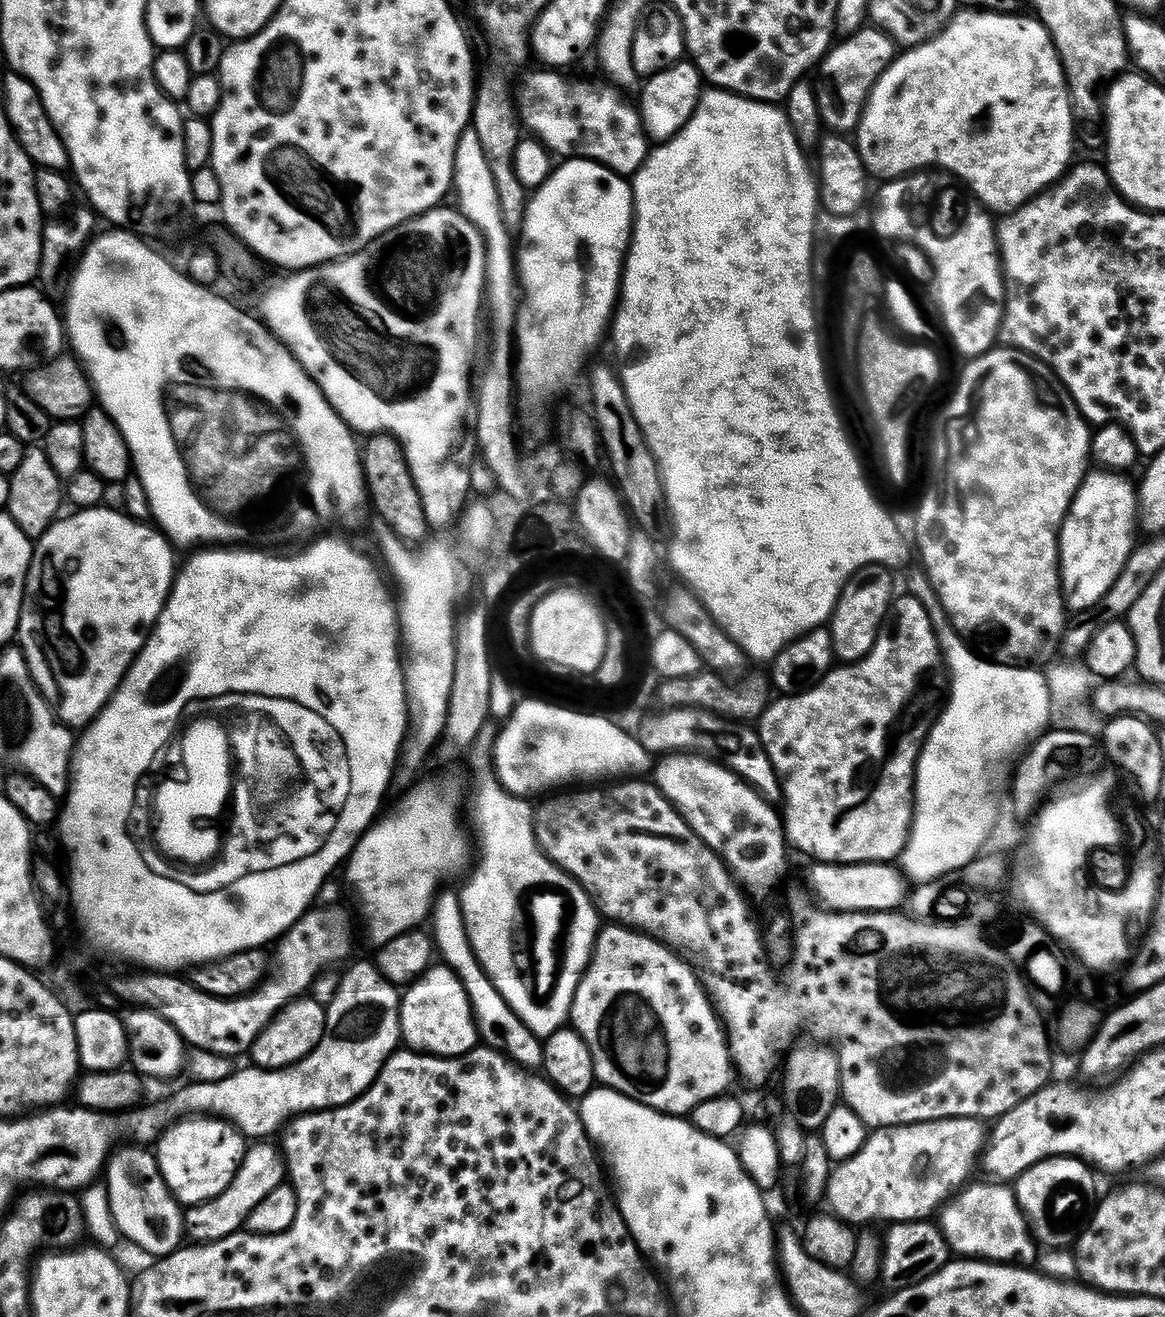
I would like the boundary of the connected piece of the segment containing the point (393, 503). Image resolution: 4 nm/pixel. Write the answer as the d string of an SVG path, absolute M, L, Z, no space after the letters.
M384 432L373 435L369 440L371 441L368 446L365 445L362 459L365 483L369 487L373 505L376 504L377 515L388 522L399 538L415 544L414 542L424 539L427 532L430 532L430 525L425 518L420 491L413 482L403 445L395 437Z

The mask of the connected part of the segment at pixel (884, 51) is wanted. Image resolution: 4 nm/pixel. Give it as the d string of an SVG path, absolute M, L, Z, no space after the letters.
M865 26L845 42L840 43L837 43L820 61L818 65L820 77L814 80L814 91L821 125L827 131L829 128L832 132L838 132L834 134L852 134L860 125L864 107L868 105L868 96L879 82L880 75L896 59L898 48L891 37L875 26Z

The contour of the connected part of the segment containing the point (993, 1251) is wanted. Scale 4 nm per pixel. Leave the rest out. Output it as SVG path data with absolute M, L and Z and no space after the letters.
M1007 1183L992 1184L984 1188L984 1204L968 1205L964 1200L953 1199L939 1213L938 1224L948 1240L949 1249L960 1258L975 1254L984 1262L1015 1262L1020 1266L1031 1265L1031 1260L1036 1256L1037 1241L1034 1239L1033 1229L1032 1232L1028 1229L1029 1217L1024 1215L1015 1191Z

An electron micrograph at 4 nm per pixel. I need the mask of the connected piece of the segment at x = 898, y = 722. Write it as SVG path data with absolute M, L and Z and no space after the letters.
M911 594L899 597L894 608L896 625L879 636L865 660L833 667L821 684L797 696L773 699L758 717L760 741L782 785L787 843L826 864L878 864L903 857L912 835L916 766L932 725L946 707L950 676L930 614Z

